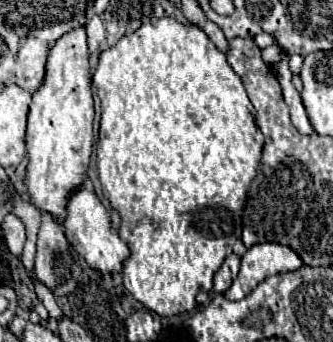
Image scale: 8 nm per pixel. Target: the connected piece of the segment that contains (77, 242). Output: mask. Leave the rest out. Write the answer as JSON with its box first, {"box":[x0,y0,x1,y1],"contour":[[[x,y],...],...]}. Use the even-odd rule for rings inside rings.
{"box":[65,188,129,274],"contour":[[[79,188],[69,196],[67,204],[67,220],[65,220],[65,236],[69,244],[77,250],[77,254],[97,272],[115,274],[123,270],[123,262],[129,258],[127,244],[111,232],[111,220],[99,198],[91,188]]]}

